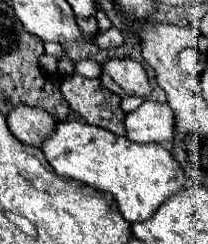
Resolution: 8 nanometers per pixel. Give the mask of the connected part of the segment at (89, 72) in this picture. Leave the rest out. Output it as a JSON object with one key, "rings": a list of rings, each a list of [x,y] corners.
{"rings":[[[81,60],[75,64],[75,72],[81,76],[87,76],[87,78],[99,78],[101,68],[103,66],[99,62],[93,62],[93,60]]]}

